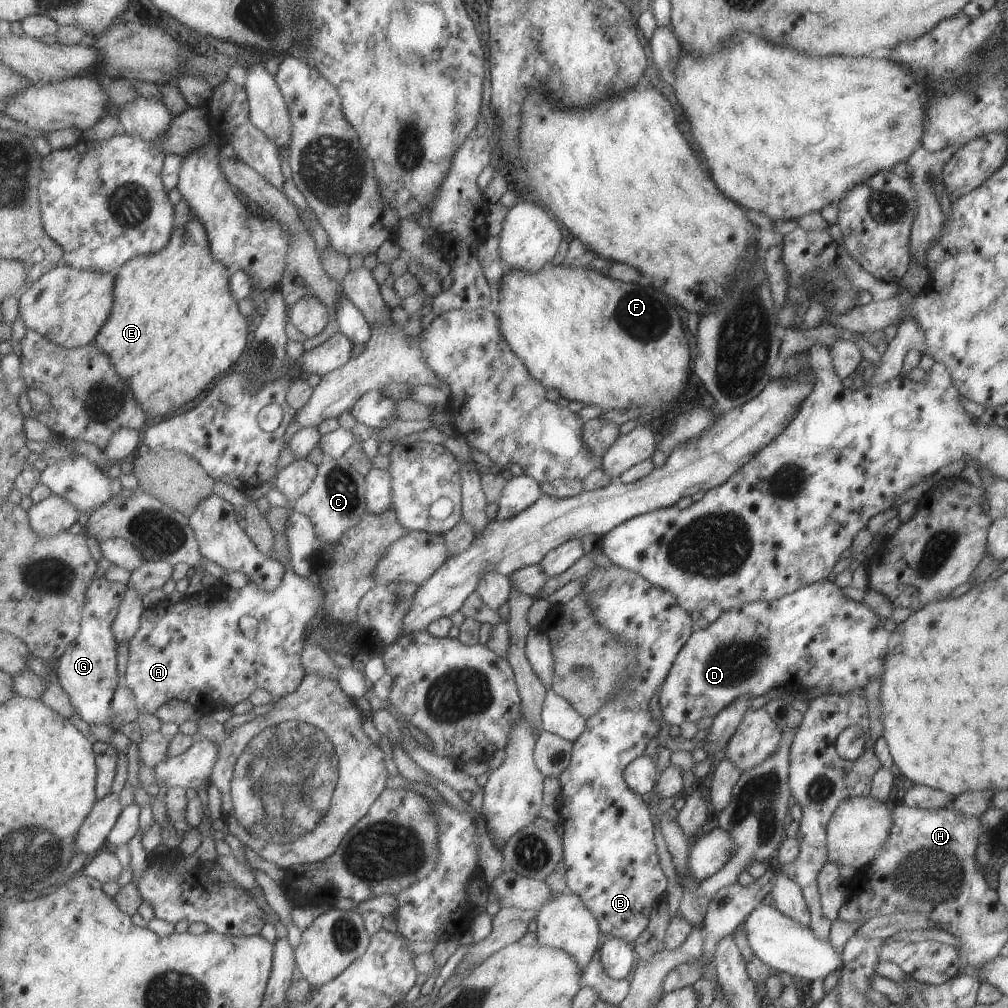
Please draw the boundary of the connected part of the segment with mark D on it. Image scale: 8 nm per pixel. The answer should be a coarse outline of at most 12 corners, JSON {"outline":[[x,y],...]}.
{"outline":[[826,579],[693,630],[658,692],[669,726],[796,679],[838,695],[890,632]]}

